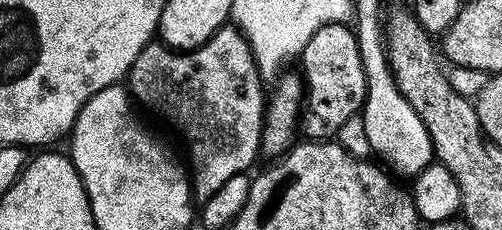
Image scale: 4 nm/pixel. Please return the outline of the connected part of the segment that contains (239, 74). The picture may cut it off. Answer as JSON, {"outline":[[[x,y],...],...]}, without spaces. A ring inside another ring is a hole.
{"outline":[[[232,24],[219,27],[215,32],[215,36],[211,36],[211,40],[207,40],[207,44],[203,44],[198,50],[190,50],[188,52],[171,50],[160,40],[151,41],[143,48],[143,52],[139,52],[139,56],[135,56],[135,64],[131,64],[127,75],[127,89],[132,101],[137,104],[142,102],[147,109],[154,110],[161,118],[166,118],[181,133],[181,138],[185,141],[186,148],[189,149],[187,173],[191,183],[191,194],[201,204],[204,204],[211,196],[215,196],[215,192],[219,192],[219,188],[223,188],[223,184],[227,184],[227,180],[231,180],[231,176],[246,173],[250,169],[248,166],[256,158],[259,158],[261,154],[261,124],[265,120],[265,107],[267,105],[267,96],[265,92],[261,92],[261,85],[263,85],[263,79],[257,71],[257,62],[253,59],[251,48],[241,31]]]}

